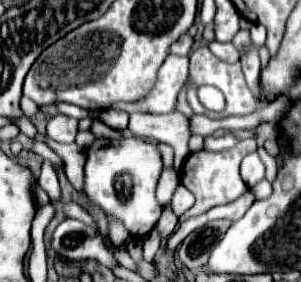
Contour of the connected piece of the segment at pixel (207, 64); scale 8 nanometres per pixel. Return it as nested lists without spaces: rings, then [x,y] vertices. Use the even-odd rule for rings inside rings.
[[[201,46],[201,48],[193,50],[189,58],[191,58],[191,66],[189,66],[189,80],[191,80],[191,84],[187,88],[187,100],[189,100],[189,106],[193,108],[195,114],[205,114],[205,116],[211,116],[211,118],[223,118],[223,116],[231,116],[231,114],[251,114],[257,108],[255,106],[255,96],[251,94],[251,90],[245,84],[245,78],[243,78],[239,62],[237,64],[227,64],[227,62],[215,58],[207,46]],[[205,84],[215,86],[215,88],[219,88],[223,92],[225,102],[227,102],[223,112],[209,112],[197,100],[197,88],[205,86]]]

